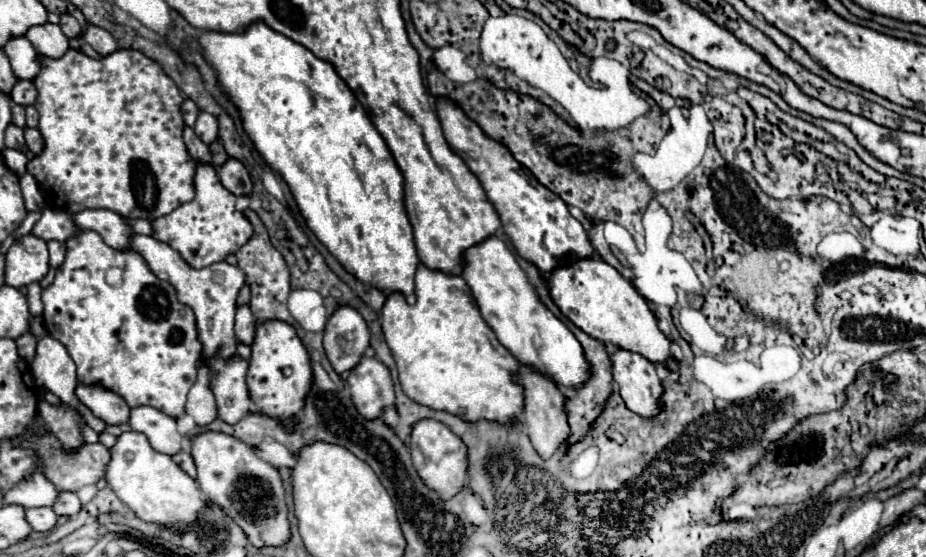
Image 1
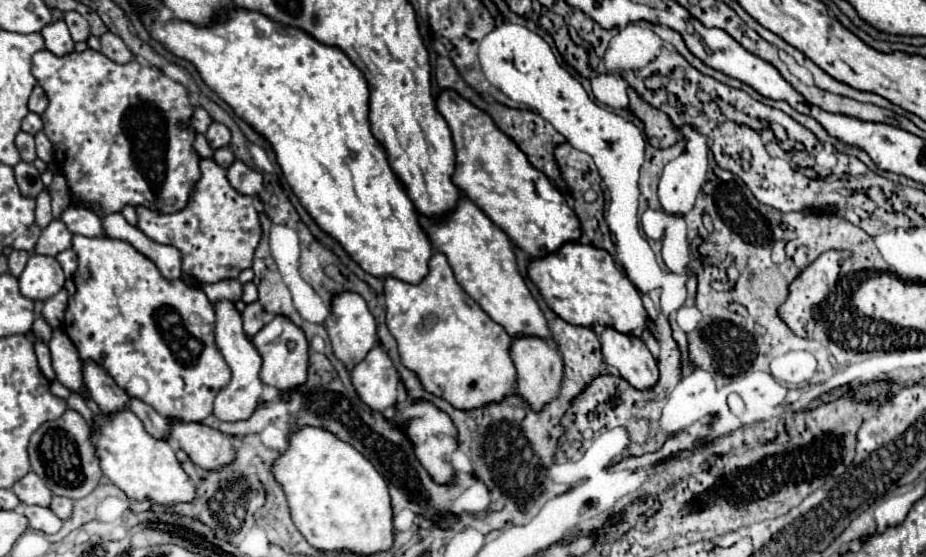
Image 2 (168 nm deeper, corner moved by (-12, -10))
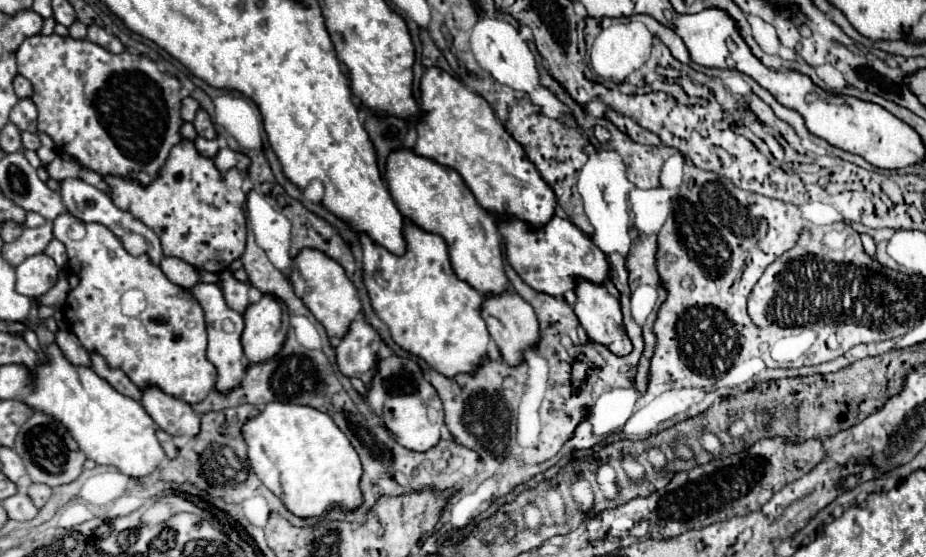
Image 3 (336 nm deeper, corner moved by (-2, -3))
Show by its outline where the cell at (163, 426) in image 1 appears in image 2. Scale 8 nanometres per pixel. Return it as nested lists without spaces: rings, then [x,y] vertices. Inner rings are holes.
[[[130,398],[128,400],[128,408],[144,422],[144,428],[156,436],[156,438],[170,438],[170,424],[168,418],[160,416],[152,406],[148,406],[146,402],[140,402],[138,398]]]

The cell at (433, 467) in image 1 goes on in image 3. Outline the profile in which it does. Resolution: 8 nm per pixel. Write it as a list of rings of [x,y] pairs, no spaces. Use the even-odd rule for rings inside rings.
[[[396,355],[380,361],[378,371],[372,379],[372,387],[368,389],[368,403],[374,411],[376,407],[384,407],[384,427],[398,439],[402,447],[426,453],[440,441],[440,429],[444,427],[442,401],[438,399],[434,387],[424,381],[422,369],[414,361],[400,359]]]

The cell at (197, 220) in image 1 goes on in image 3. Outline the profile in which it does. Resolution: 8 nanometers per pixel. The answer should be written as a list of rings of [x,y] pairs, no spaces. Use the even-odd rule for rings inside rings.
[[[182,139],[162,167],[158,179],[150,187],[140,187],[136,181],[106,177],[112,187],[112,201],[118,209],[132,213],[148,225],[162,241],[164,255],[178,257],[200,273],[224,273],[238,259],[246,245],[246,217],[240,171],[218,171],[214,161],[202,157],[192,141]]]

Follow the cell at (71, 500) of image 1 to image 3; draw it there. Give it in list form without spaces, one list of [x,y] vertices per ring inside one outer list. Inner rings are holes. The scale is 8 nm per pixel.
[[[34,483],[34,485],[30,485],[30,487],[28,487],[28,495],[30,495],[30,499],[34,501],[34,505],[36,505],[36,507],[44,507],[44,505],[46,505],[46,501],[50,499],[50,495],[52,495],[52,489],[50,489],[48,485]]]

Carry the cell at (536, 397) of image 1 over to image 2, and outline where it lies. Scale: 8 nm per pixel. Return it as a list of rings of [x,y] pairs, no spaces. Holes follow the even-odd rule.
[[[532,336],[512,338],[510,356],[512,356],[512,362],[516,366],[518,394],[530,404],[532,410],[540,410],[544,404],[548,404],[552,398],[556,398],[556,394],[560,390],[564,364],[562,364],[562,356],[556,350],[556,344],[552,340],[532,338]]]

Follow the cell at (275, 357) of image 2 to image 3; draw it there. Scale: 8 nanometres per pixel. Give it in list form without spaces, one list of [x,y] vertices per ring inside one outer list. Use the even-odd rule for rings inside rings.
[[[262,295],[258,303],[246,309],[244,323],[242,347],[250,363],[266,363],[282,351],[290,329],[290,315],[280,299]]]

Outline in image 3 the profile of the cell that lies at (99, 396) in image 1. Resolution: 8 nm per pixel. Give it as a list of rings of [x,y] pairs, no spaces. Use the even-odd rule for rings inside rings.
[[[60,329],[60,331],[56,333],[56,343],[58,343],[58,347],[62,349],[64,357],[66,357],[72,365],[76,365],[76,367],[90,367],[90,353],[78,343],[78,339],[76,339],[76,335],[74,335],[72,331]]]

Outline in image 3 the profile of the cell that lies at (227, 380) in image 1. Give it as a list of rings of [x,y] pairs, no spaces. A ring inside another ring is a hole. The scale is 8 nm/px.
[[[198,283],[196,287],[192,287],[190,291],[194,291],[194,295],[198,295],[198,301],[204,307],[206,313],[206,323],[208,323],[208,359],[216,365],[218,369],[218,379],[216,379],[216,391],[222,395],[228,395],[232,389],[236,389],[244,375],[246,375],[246,357],[240,345],[240,335],[244,331],[244,319],[240,313],[232,311],[222,295],[222,289],[218,285],[212,283]]]

